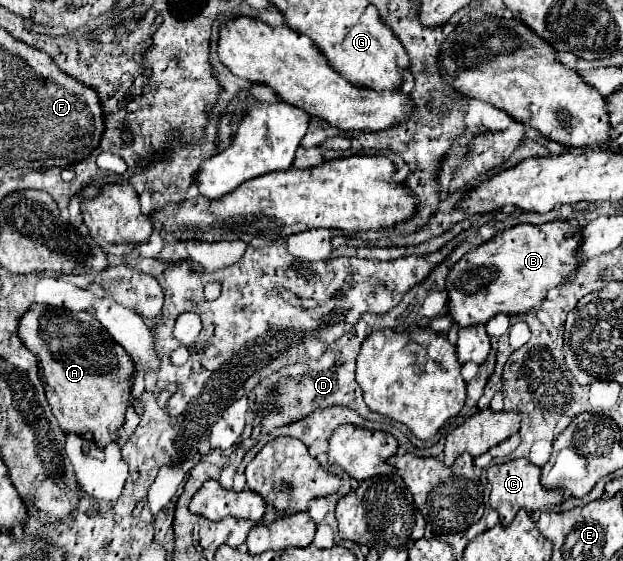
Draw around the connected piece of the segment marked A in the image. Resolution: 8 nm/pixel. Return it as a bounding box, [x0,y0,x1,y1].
[19,304,135,448]

